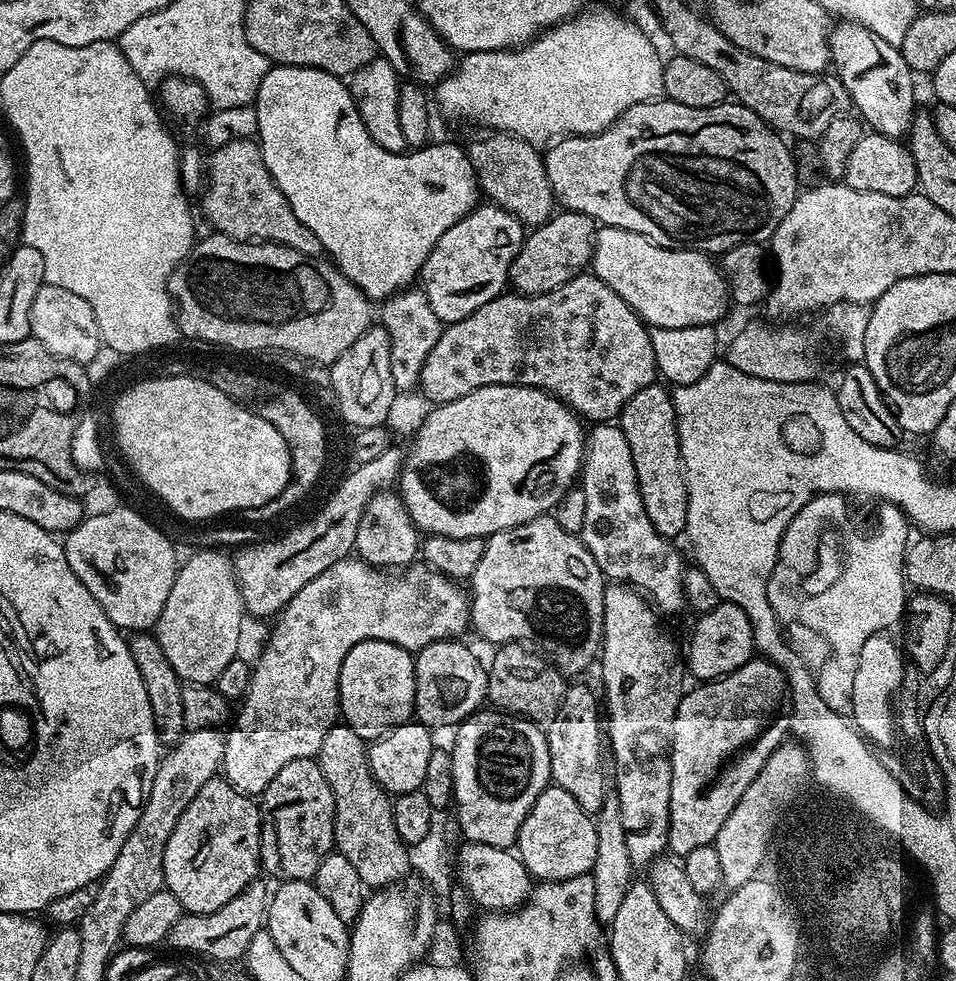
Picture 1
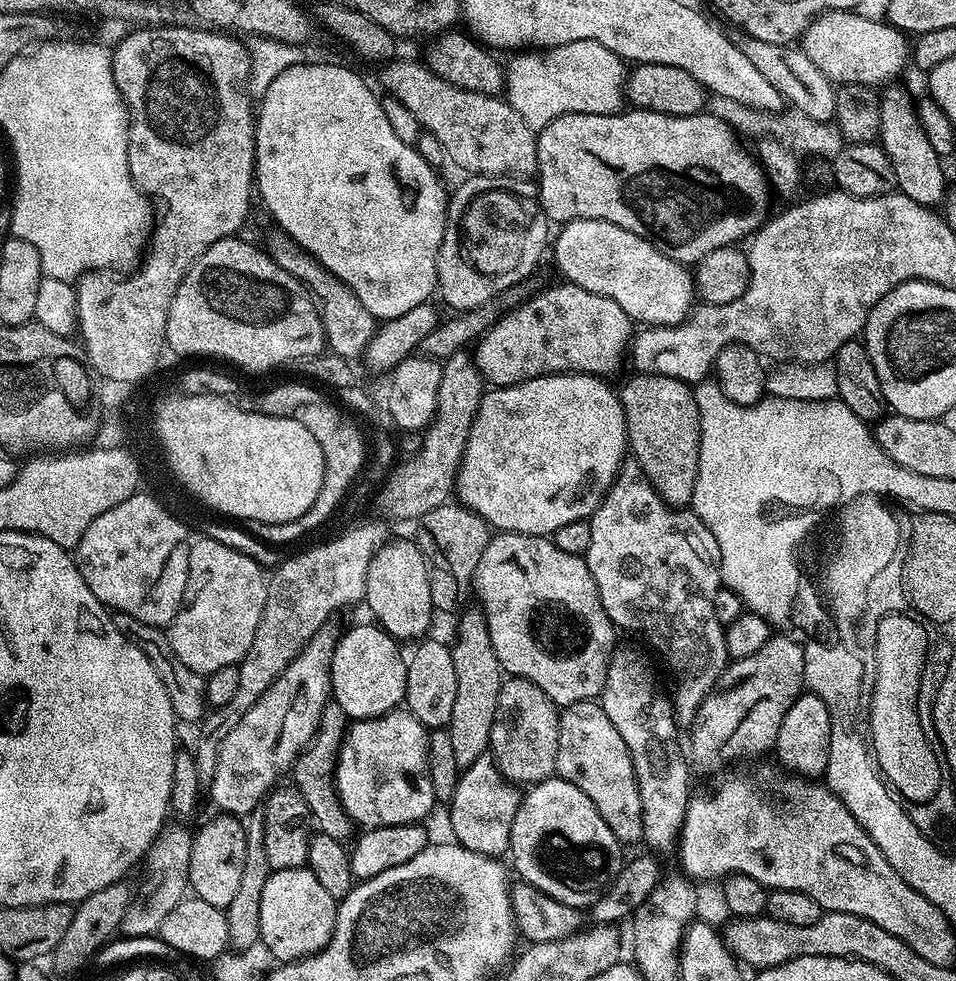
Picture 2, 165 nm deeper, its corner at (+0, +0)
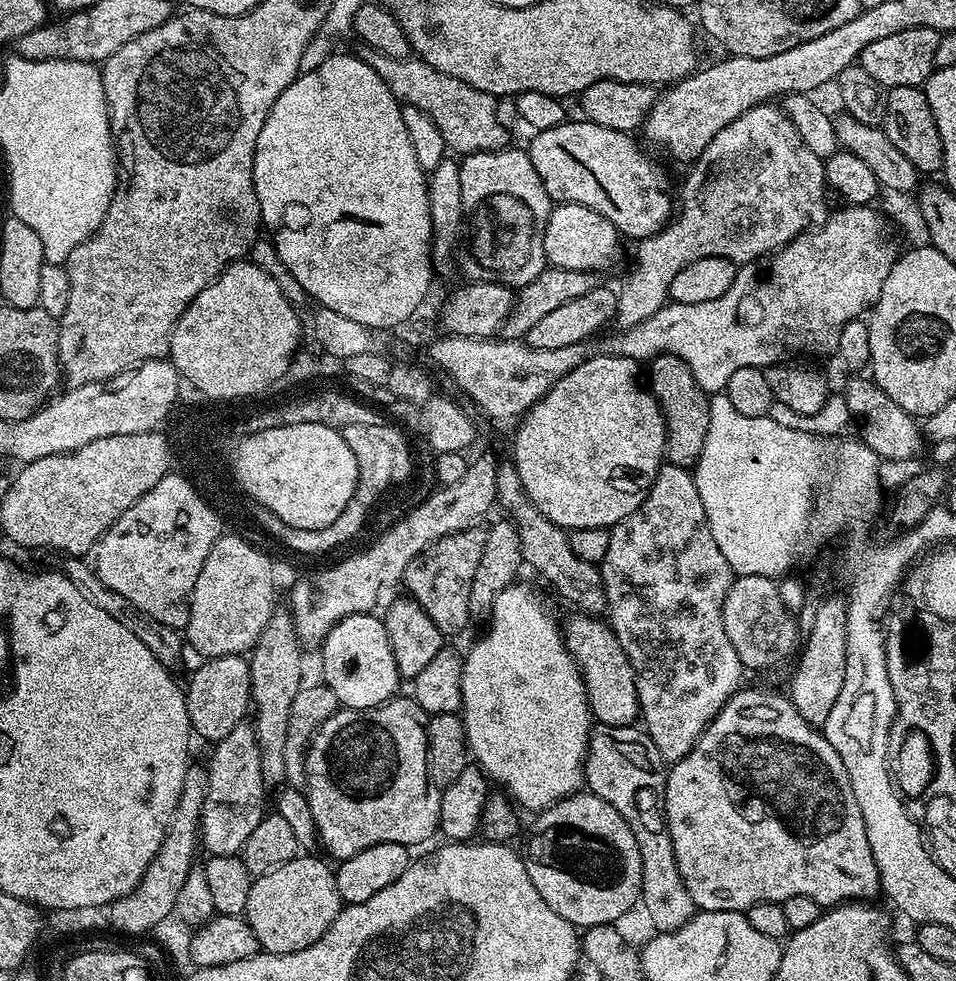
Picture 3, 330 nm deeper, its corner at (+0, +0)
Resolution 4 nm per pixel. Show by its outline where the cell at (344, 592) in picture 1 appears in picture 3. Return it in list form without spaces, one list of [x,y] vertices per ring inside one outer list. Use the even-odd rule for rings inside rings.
[[[251,723],[234,726],[226,738],[215,741],[212,757],[206,760],[208,785],[206,802],[200,815],[200,839],[208,856],[235,856],[254,834],[254,826],[266,815],[262,762],[256,745],[256,730]]]

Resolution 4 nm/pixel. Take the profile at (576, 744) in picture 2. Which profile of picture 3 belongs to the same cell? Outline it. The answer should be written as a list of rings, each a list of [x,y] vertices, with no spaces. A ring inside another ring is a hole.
[[[601,724],[593,727],[588,739],[588,757],[584,759],[584,778],[587,791],[593,792],[602,802],[610,802],[622,818],[630,826],[634,838],[638,842],[638,850],[642,854],[642,886],[640,887],[640,904],[648,915],[656,932],[676,932],[698,909],[694,898],[690,898],[690,890],[682,882],[682,874],[678,870],[678,862],[674,858],[674,842],[670,838],[668,819],[664,817],[664,795],[668,781],[668,768],[662,754],[658,754],[658,746],[648,736],[648,733],[636,726],[606,726]]]

